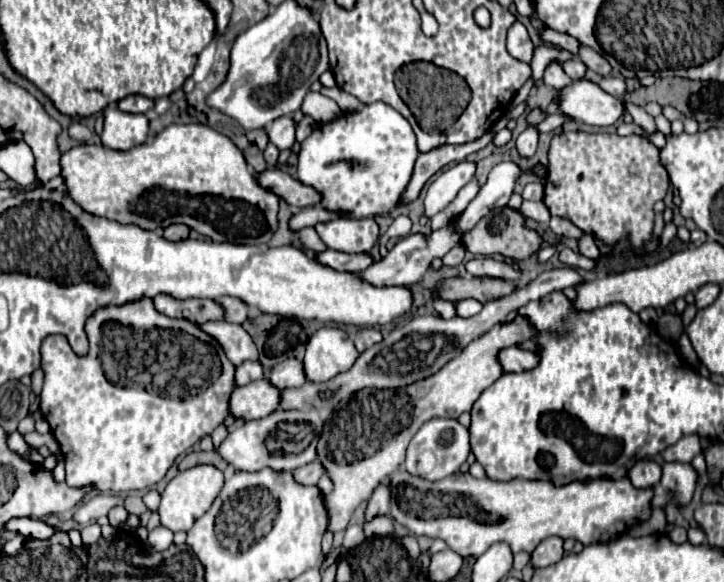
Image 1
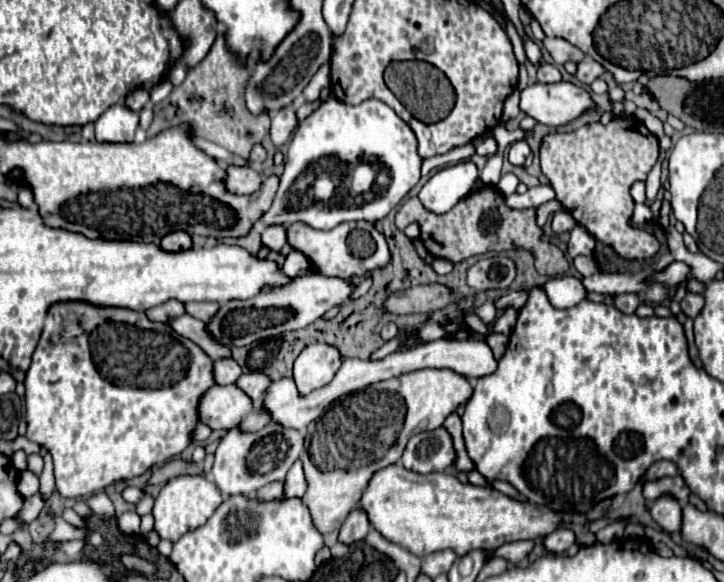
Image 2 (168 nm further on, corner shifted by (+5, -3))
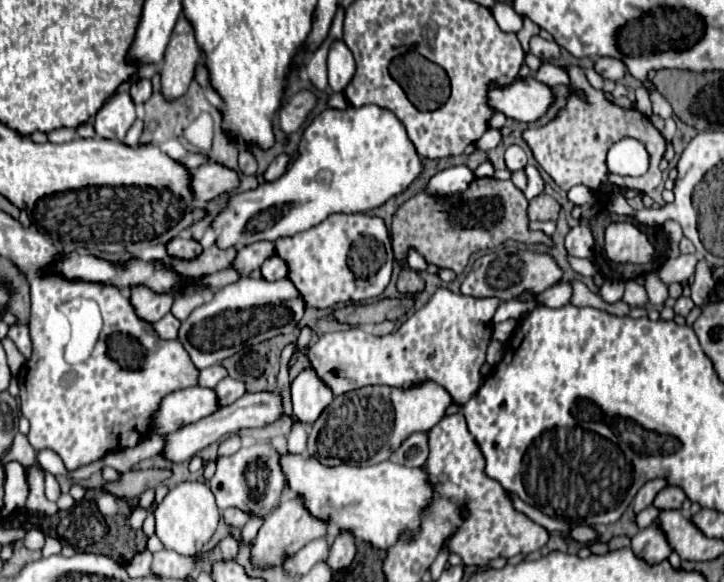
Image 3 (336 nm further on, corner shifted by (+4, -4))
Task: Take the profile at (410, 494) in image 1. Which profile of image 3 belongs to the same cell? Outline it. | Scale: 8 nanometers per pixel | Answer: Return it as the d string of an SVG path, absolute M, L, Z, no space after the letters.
M281 452L279 464L287 486L295 492L313 518L335 524L341 532L351 532L381 550L395 544L399 532L415 532L419 528L419 510L431 502L431 486L423 468L407 468L401 464L373 466L323 466L309 454Z

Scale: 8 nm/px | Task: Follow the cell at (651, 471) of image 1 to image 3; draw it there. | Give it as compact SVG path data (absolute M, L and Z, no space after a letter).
M667 486L659 492L659 496L655 498L653 506L659 508L659 510L679 510L681 504L685 500L685 494L681 488L675 488L675 486Z

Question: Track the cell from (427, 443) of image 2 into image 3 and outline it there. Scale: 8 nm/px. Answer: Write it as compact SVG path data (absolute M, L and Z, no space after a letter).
M415 432L411 434L393 454L393 460L403 466L423 466L427 460L427 434Z

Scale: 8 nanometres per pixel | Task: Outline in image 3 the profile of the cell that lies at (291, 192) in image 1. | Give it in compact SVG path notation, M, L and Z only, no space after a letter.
M201 164L191 170L191 192L199 202L217 198L219 194L233 190L237 186L237 174L221 164Z

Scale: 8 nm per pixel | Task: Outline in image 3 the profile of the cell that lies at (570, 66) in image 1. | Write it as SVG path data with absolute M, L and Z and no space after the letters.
M607 56L595 60L595 70L597 70L603 78L609 78L609 80L613 80L613 82L621 80L621 78L625 76L625 72L627 72L627 68L625 68L625 64L623 64L621 60L617 60L617 58L607 58Z

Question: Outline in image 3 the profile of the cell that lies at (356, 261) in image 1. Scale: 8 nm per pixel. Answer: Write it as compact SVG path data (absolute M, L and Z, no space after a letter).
M271 256L263 262L261 276L263 276L263 280L269 280L269 282L281 280L287 276L287 266L283 264L283 260L279 260L279 256Z

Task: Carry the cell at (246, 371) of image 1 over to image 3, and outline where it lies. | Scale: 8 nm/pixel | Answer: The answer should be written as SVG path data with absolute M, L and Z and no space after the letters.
M215 364L211 368L205 368L205 370L199 370L199 378L197 378L197 384L199 386L205 386L205 388L215 388L215 384L219 380L223 380L227 376L227 372L223 372L223 366Z

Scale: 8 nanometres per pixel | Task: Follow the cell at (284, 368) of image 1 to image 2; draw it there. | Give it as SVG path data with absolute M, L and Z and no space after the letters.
M254 371L254 373L242 375L236 385L238 385L240 389L244 389L254 401L258 401L258 399L262 401L262 399L266 397L268 387L272 385L272 379L270 379L266 373L262 373L262 371Z

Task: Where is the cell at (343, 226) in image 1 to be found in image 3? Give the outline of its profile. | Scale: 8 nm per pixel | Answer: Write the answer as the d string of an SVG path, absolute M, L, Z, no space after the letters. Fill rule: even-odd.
M331 214L327 220L323 220L321 224L305 232L275 240L275 254L281 260L285 260L287 278L293 282L293 286L301 294L301 300L305 302L307 308L333 308L335 304L341 304L341 302L359 302L359 300L379 296L391 280L393 260L395 260L385 222L379 216L367 216L367 214ZM363 238L373 238L377 242L377 250L373 244L369 244L369 240L363 240ZM353 272L377 272L377 274L367 278L357 278Z

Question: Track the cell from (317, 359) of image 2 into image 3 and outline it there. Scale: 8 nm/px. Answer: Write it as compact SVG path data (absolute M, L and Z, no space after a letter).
M301 370L301 374L291 384L291 398L293 398L293 412L301 424L313 424L321 412L331 404L333 394L329 388L319 384L315 372Z

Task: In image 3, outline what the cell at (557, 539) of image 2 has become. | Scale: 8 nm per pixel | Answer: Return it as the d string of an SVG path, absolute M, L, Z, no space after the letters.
M577 526L577 528L571 530L571 536L573 536L577 542L581 542L581 544L589 544L589 542L593 542L593 540L599 538L597 530L591 528L591 526Z

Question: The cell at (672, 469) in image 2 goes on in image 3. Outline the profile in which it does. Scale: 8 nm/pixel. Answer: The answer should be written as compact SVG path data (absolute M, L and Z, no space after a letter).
M659 478L659 480L649 480L649 482L637 492L637 496L635 496L635 500L633 500L633 510L635 510L635 514L639 514L639 512L645 510L647 506L651 506L653 500L655 500L655 496L659 494L659 490L663 490L665 486L667 486L667 480L663 480L663 478Z

